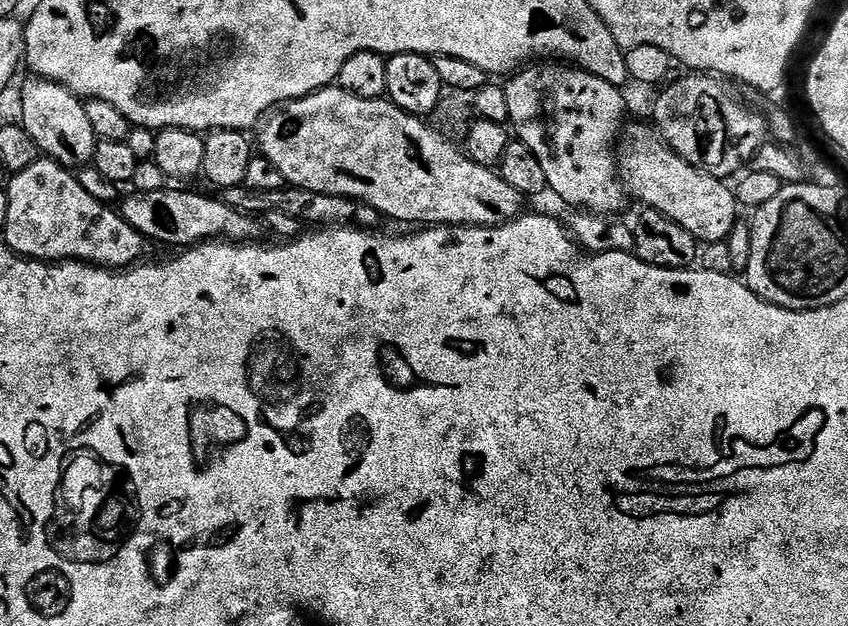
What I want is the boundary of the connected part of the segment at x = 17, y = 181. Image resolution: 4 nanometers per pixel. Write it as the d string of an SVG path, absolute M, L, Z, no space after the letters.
M42 158L34 162L34 166L15 173L7 181L6 191L8 209L6 226L2 229L2 240L19 256L45 262L79 260L81 264L94 264L113 270L131 268L145 259L146 241L143 234L134 230L134 226L130 226L130 222L126 222L115 207L98 202L98 198L86 194L86 190L82 190L79 179L69 169L63 168L54 160Z

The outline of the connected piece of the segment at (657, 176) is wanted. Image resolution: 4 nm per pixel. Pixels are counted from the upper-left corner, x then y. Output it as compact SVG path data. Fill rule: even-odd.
M629 123L624 132L624 139L620 144L621 150L618 154L618 163L620 165L620 177L624 183L627 193L646 208L657 208L666 218L678 222L682 230L689 232L701 245L719 244L727 241L732 228L738 223L738 205L736 202L735 191L725 181L719 180L716 176L706 174L690 162L683 158L672 149L667 142L662 139L659 132L651 123L632 124Z

